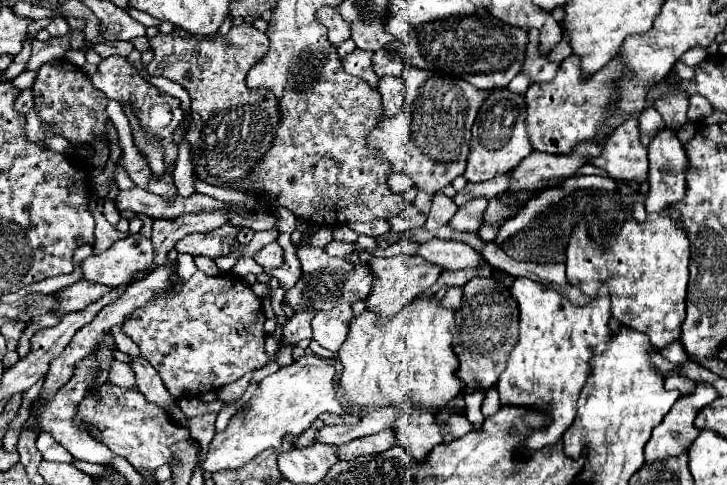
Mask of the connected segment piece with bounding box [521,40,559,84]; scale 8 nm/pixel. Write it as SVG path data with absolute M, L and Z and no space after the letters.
M533 40L527 42L527 56L525 56L521 72L527 74L533 84L551 82L553 76L557 74L557 68L559 66L549 62L549 58L541 58L541 54L537 50L537 42L533 42Z

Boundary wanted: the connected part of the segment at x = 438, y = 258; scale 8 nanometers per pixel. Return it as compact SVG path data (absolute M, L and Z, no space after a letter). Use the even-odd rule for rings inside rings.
M431 238L421 242L417 248L417 256L445 270L477 268L483 264L483 258L469 244L457 240L443 240L443 238Z

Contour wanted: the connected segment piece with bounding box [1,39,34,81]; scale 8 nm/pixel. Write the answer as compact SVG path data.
M34 39L24 40L22 51L15 57L14 61L5 70L1 81L5 81L6 79L14 79L23 72L25 66L27 65L27 60L29 60L31 56L31 42L33 40Z

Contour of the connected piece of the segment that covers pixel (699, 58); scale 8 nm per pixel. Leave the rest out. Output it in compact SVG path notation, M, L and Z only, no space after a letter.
M693 48L693 50L685 52L685 56L681 56L679 62L685 64L685 66L697 66L697 64L701 64L705 58L707 58L705 48Z

